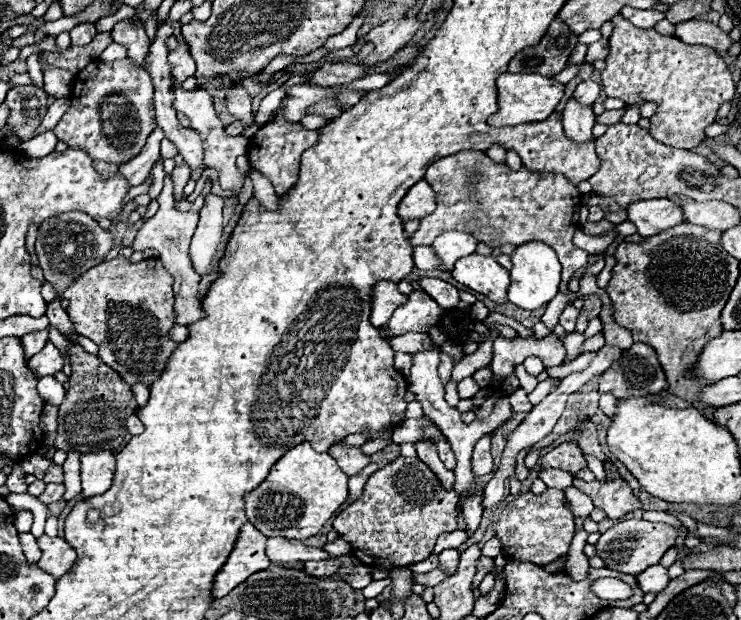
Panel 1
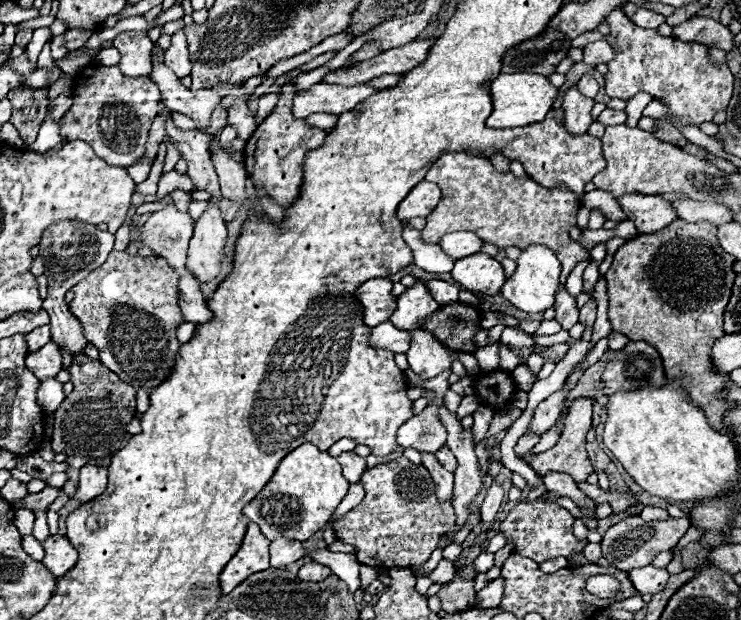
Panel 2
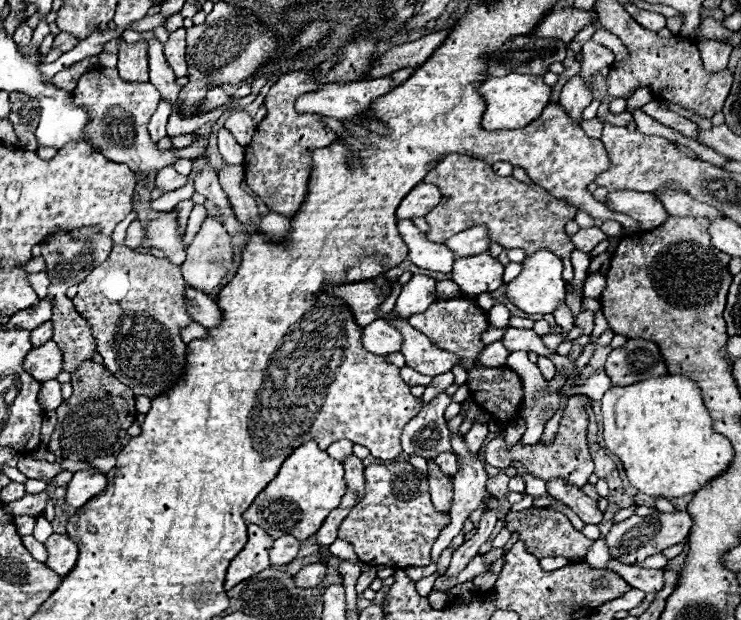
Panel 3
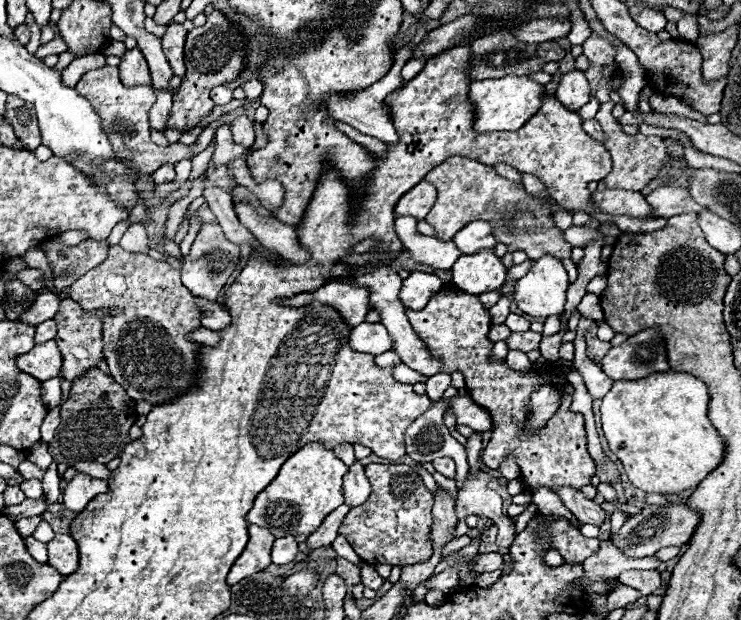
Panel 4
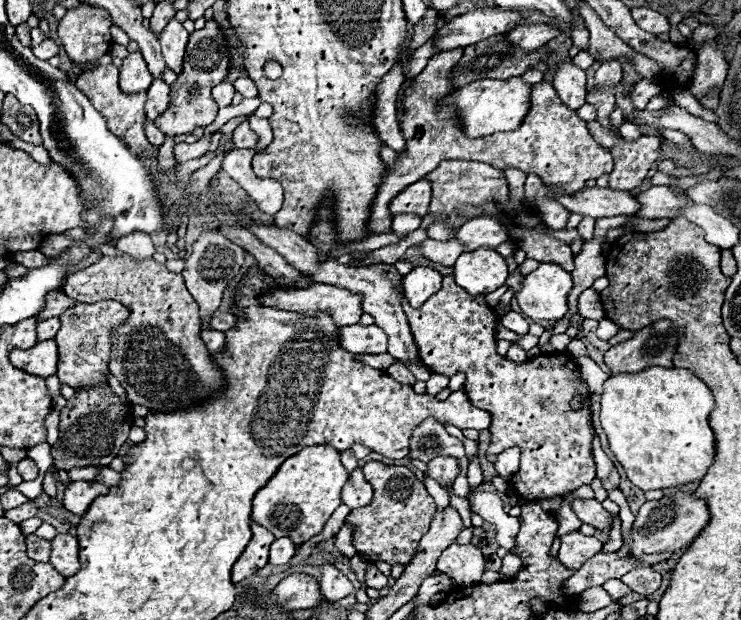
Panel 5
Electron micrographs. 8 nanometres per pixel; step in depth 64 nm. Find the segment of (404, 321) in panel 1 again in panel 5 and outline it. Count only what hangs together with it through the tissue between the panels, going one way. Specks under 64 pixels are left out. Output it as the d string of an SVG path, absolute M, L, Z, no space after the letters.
M424 266L412 268L412 272L402 280L404 298L408 298L408 304L412 308L420 308L432 294L440 290L440 286L442 286L442 276L436 270Z

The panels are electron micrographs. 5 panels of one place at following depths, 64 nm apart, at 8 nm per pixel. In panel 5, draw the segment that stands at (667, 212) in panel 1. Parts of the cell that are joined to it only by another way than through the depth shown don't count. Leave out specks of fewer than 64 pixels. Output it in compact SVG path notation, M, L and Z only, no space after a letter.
M584 188L576 196L560 196L558 192L550 190L550 194L570 212L592 216L592 218L604 218L604 216L634 216L640 210L640 202L634 194L624 190L612 190L612 188Z

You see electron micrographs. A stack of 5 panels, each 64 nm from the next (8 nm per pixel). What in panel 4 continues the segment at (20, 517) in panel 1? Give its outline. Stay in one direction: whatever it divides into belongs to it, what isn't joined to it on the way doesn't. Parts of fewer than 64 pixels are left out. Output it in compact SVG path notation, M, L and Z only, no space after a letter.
M24 518L24 520L18 520L16 522L16 528L18 528L18 532L22 534L22 536L28 536L28 534L32 534L34 530L36 530L36 526L42 522L42 518Z

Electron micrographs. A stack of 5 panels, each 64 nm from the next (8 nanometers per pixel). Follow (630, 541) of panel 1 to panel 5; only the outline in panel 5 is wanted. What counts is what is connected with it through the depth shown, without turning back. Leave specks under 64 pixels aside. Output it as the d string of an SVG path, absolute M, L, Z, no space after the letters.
M676 490L672 496L664 496L662 500L644 502L640 506L640 514L636 514L632 524L632 548L630 556L640 554L654 554L664 550L680 550L684 546L690 546L692 540L702 532L702 528L708 524L708 508L704 500L694 498L694 494L686 494L682 490Z

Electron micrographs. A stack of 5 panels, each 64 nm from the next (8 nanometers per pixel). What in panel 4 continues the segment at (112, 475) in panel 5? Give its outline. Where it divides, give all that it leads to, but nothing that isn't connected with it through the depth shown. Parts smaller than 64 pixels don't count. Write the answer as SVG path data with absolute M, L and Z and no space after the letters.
M72 464L78 472L84 472L84 474L90 474L94 478L100 478L100 480L108 480L110 478L110 470L104 466L104 464Z

